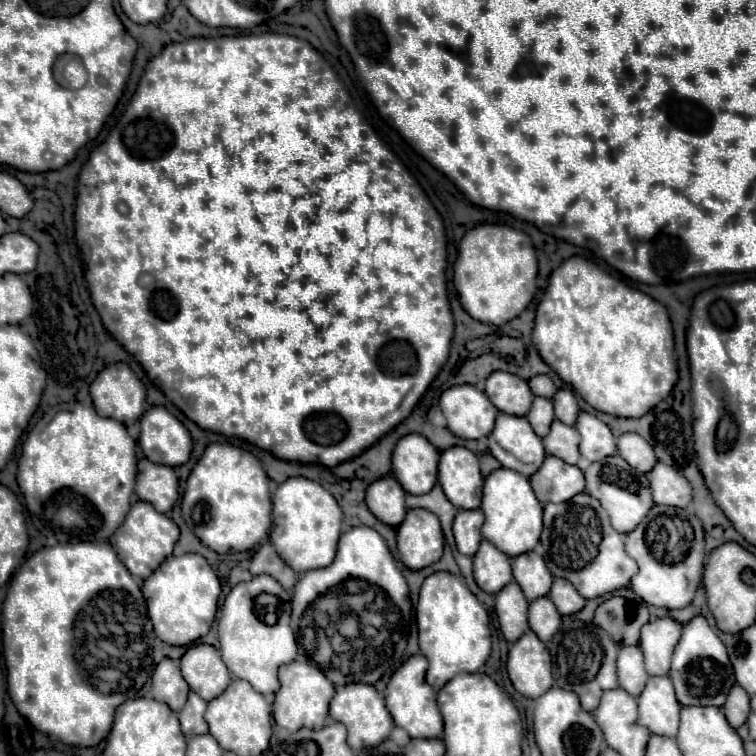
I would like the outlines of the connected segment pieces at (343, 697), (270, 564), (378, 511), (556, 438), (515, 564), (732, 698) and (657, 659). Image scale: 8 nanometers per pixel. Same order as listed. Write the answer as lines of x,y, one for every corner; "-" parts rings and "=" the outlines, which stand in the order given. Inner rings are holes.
364,682
338,686
336,694
330,702
328,716
336,722
342,722
348,728
348,746
352,750
362,750
366,746
380,744
382,740
386,740
390,736
390,730
394,728
392,716
384,704
384,696
372,684
364,684
=
270,542
262,544
256,554
250,560
250,574
258,576
258,574
268,574
272,578
276,578
284,590
292,590
292,586
296,584
298,576
292,568
288,568
288,564
284,564
284,560
280,560
278,552
274,550
274,546
=
388,474
368,486
366,506
380,522
396,528
406,516
404,496
406,492
404,488
400,488
400,482
392,474
=
560,420
552,422
552,428
548,432
548,436
542,438
546,454
550,456
558,456
568,464
576,464
580,454
578,454
578,442
580,436
572,426
562,424
=
524,552
512,558
512,570
514,580
520,584
524,596
528,596
528,602
546,596
550,592
554,578
548,572
544,560
536,552
=
734,684
722,712
724,712
726,720
728,720
728,724
732,724
732,728
742,726
746,722
746,718
748,718
748,712
750,712
750,696
748,696
748,692
744,692
744,688
=
668,616
644,624
640,632
640,648
644,652
646,672
650,676
668,674
672,652
680,640
680,634
682,626

